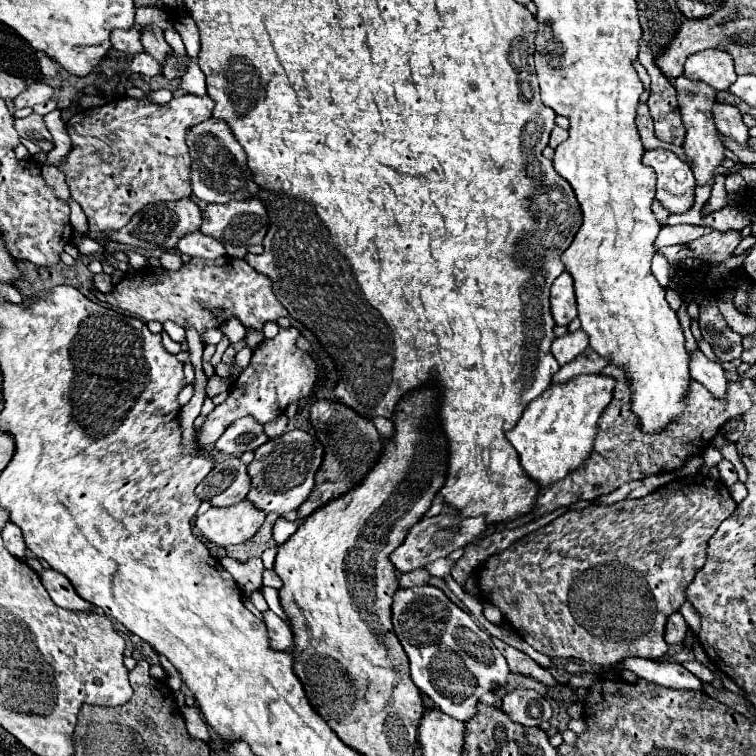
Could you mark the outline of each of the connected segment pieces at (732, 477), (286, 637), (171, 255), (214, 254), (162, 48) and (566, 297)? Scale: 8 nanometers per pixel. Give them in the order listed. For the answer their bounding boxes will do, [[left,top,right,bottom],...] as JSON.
[[718,460,738,486],[264,610,294,652],[160,252,182,270],[178,232,226,260],[142,28,170,62],[550,272,576,324]]

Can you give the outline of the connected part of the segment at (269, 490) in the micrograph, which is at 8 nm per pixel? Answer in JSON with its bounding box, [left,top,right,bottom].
[248,430,324,516]

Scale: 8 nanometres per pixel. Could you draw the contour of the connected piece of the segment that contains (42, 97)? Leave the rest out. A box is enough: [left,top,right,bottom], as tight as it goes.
[12,82,54,108]

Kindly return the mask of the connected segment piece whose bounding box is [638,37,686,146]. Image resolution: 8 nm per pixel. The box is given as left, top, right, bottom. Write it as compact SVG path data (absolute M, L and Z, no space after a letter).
M643 37L640 39L638 60L648 72L651 80L648 108L654 118L656 138L660 138L662 142L680 146L684 142L686 130L680 120L680 108L676 104L676 90L656 68L651 46Z

